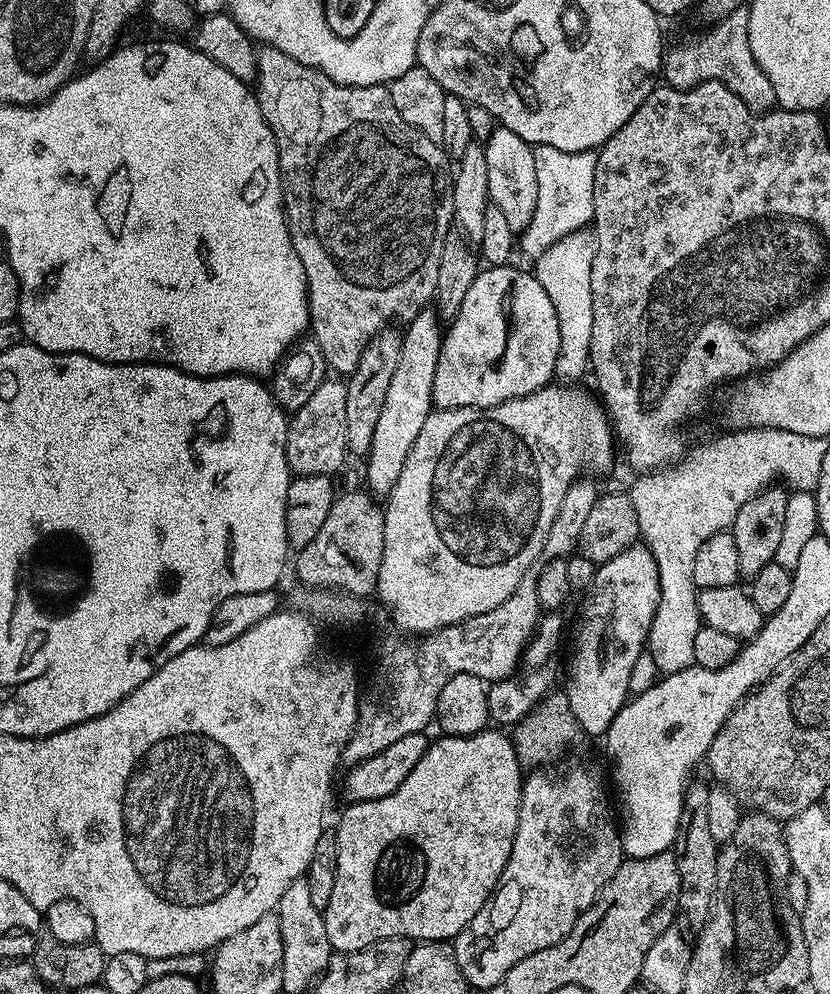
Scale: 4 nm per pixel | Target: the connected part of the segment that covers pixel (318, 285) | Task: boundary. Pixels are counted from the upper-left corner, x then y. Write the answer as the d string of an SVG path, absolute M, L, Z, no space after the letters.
M261 47L256 53L256 79L254 81L254 91L256 101L262 110L262 118L266 122L266 126L270 126L270 130L274 134L274 142L278 146L278 166L280 167L280 181L282 182L282 190L284 191L284 221L288 223L288 233L290 234L290 242L294 246L294 254L298 254L298 262L302 262L302 270L306 274L306 282L308 283L308 318L310 321L311 339L318 342L318 346L322 350L324 360L328 363L329 369L333 373L339 374L341 377L347 378L358 366L358 362L362 358L365 346L378 335L381 330L389 327L392 320L401 320L407 322L412 320L422 311L433 303L436 287L438 286L438 258L442 258L442 246L446 242L446 234L453 227L452 218L452 178L453 173L450 171L449 161L446 159L446 153L439 144L430 142L430 138L426 138L426 134L422 134L418 130L414 130L414 126L410 126L410 122L406 122L406 118L402 118L402 114L398 114L397 108L394 107L394 98L390 98L388 88L383 84L371 84L370 86L350 86L349 84L339 84L330 79L326 74L322 74L316 68L306 66L302 62L298 62L294 58L290 58L290 54L282 54L282 50Z

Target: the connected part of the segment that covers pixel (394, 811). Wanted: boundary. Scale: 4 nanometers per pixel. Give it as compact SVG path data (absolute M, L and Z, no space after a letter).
M485 730L473 736L446 736L440 740L433 739L428 745L426 754L422 754L422 762L414 766L410 778L394 790L394 794L386 794L386 798L377 800L357 800L349 803L340 825L334 828L338 842L338 874L334 878L334 891L330 893L330 902L322 909L326 922L326 934L330 938L330 946L336 952L353 952L362 950L379 940L391 936L402 936L413 942L425 940L451 941L482 910L482 906L491 898L496 885L502 878L502 870L510 858L510 850L514 842L514 834L518 830L518 810L520 809L520 790L524 787L524 776L511 739L503 736L500 730Z

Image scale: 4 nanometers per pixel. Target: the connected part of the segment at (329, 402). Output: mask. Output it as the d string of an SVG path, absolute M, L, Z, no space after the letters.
M326 378L318 390L314 390L314 395L306 401L306 406L302 406L296 412L291 413L288 421L288 438L286 440L286 458L288 459L288 470L296 476L332 476L344 464L344 459L349 459L348 439L346 438L346 394L348 393L347 383L340 378Z

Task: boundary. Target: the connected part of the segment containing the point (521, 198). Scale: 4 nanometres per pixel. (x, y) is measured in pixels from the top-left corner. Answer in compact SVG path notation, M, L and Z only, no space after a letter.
M497 126L490 138L483 141L486 154L486 178L488 179L488 199L502 215L508 219L510 230L517 234L530 226L534 210L538 206L538 170L534 170L533 145L527 144L514 130Z

